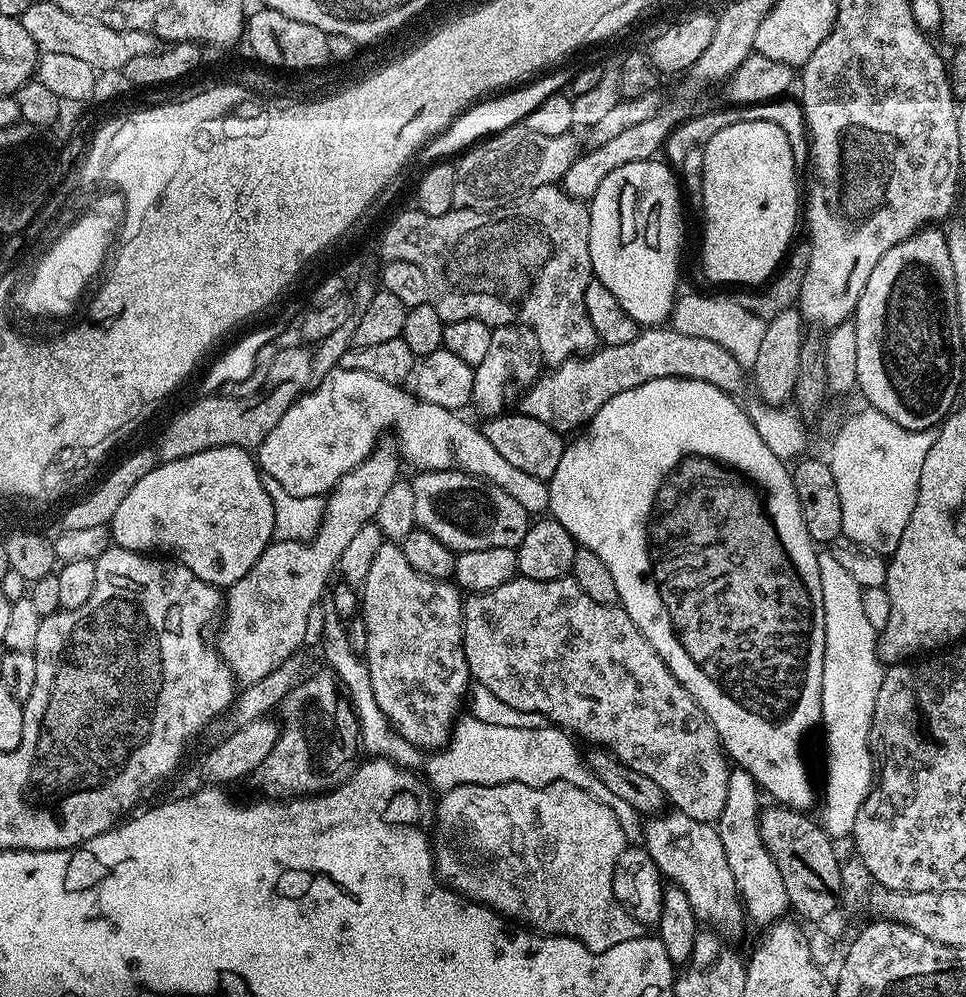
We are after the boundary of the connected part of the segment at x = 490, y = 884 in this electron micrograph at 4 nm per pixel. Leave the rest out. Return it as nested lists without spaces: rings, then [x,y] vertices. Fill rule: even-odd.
[[[518,782],[495,784],[494,786],[478,786],[477,784],[460,784],[454,790],[443,793],[439,797],[440,805],[436,808],[436,836],[434,832],[434,872],[447,887],[469,900],[491,908],[493,912],[529,929],[543,932],[550,936],[572,936],[582,942],[592,952],[605,952],[610,946],[618,946],[618,942],[639,941],[642,925],[622,905],[617,902],[611,886],[611,875],[618,856],[626,847],[626,837],[614,810],[599,795],[587,792],[579,784],[544,784],[540,788],[526,786]]]

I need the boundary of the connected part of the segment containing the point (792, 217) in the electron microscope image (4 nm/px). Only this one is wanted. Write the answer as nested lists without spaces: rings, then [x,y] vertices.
[[[734,122],[734,126],[725,126],[723,130],[718,130],[718,134],[714,134],[714,138],[710,138],[710,142],[706,142],[704,174],[700,178],[700,196],[702,201],[704,200],[704,272],[714,283],[760,286],[781,267],[793,243],[792,235],[796,232],[796,211],[799,208],[801,211],[802,208],[802,196],[800,200],[796,180],[798,180],[798,174],[794,170],[794,154],[790,154],[790,138],[786,138],[782,126],[774,126],[774,122]]]

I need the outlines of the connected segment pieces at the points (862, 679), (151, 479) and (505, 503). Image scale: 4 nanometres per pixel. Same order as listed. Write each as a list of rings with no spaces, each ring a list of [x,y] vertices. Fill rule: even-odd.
[[[858,602],[852,604],[824,605],[824,633],[826,646],[822,658],[822,710],[820,719],[824,728],[824,805],[820,808],[819,823],[833,838],[851,837],[854,818],[862,810],[868,791],[874,783],[874,756],[870,751],[868,735],[874,718],[874,702],[878,702],[878,690],[882,686],[886,668],[878,651],[878,632],[866,618],[865,611]]]
[[[222,446],[186,458],[165,460],[141,478],[118,505],[110,525],[111,543],[131,552],[163,554],[186,565],[202,582],[227,590],[258,562],[262,550],[274,539],[276,504],[267,486],[257,457],[246,448]]]
[[[421,471],[411,477],[411,482],[417,525],[457,554],[487,548],[517,549],[526,537],[530,514],[497,484],[453,471]]]

